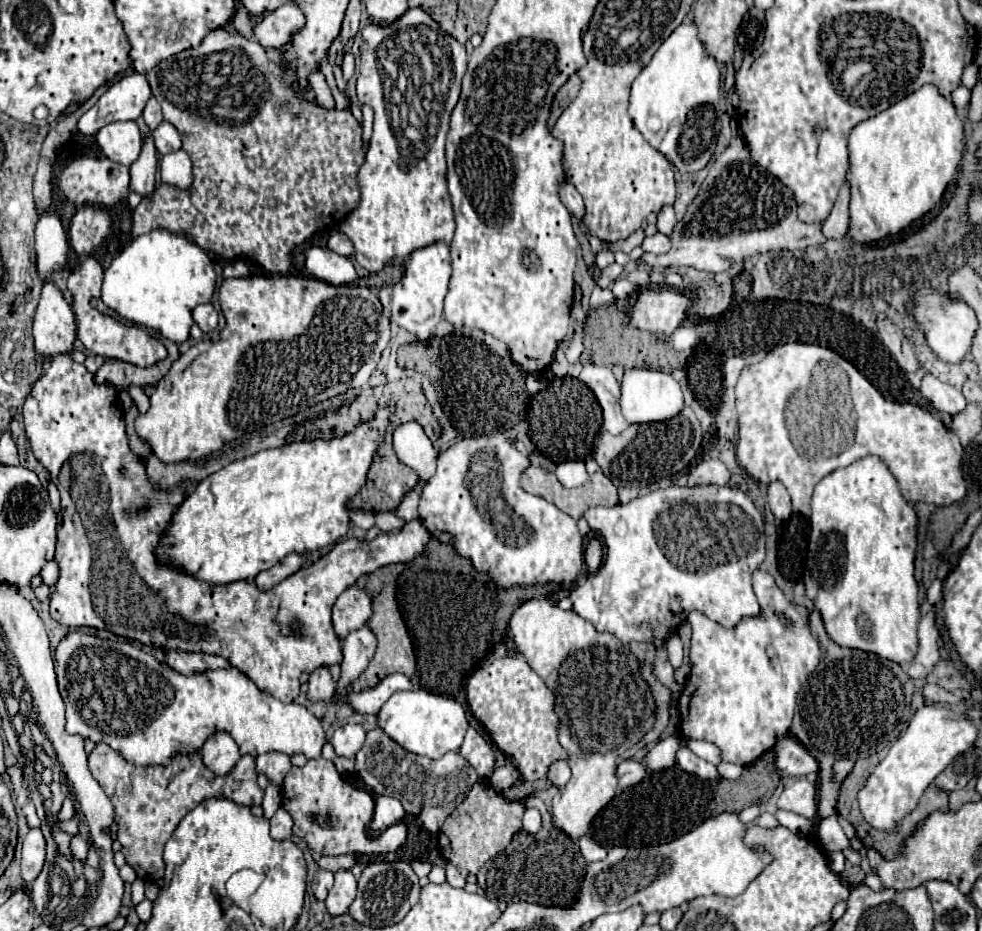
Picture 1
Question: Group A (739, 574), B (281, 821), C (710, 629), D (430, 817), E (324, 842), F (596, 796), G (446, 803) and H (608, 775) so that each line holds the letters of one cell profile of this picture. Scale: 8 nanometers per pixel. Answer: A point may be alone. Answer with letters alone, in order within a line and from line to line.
A
B
C
D G
E
F H

